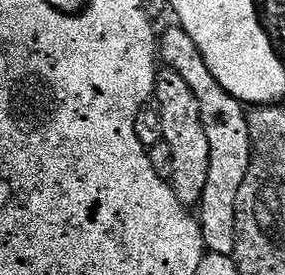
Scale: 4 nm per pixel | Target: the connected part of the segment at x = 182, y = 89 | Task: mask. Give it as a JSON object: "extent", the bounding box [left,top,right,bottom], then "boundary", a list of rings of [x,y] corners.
{"extent":[154,67,209,207],"boundary":[[[163,67],[155,74],[154,104],[159,110],[163,124],[163,141],[172,152],[172,165],[169,172],[171,190],[188,207],[198,206],[203,200],[205,179],[209,179],[209,135],[201,123],[201,107],[197,107],[197,95],[189,88],[189,83],[177,75],[177,71]]]}

